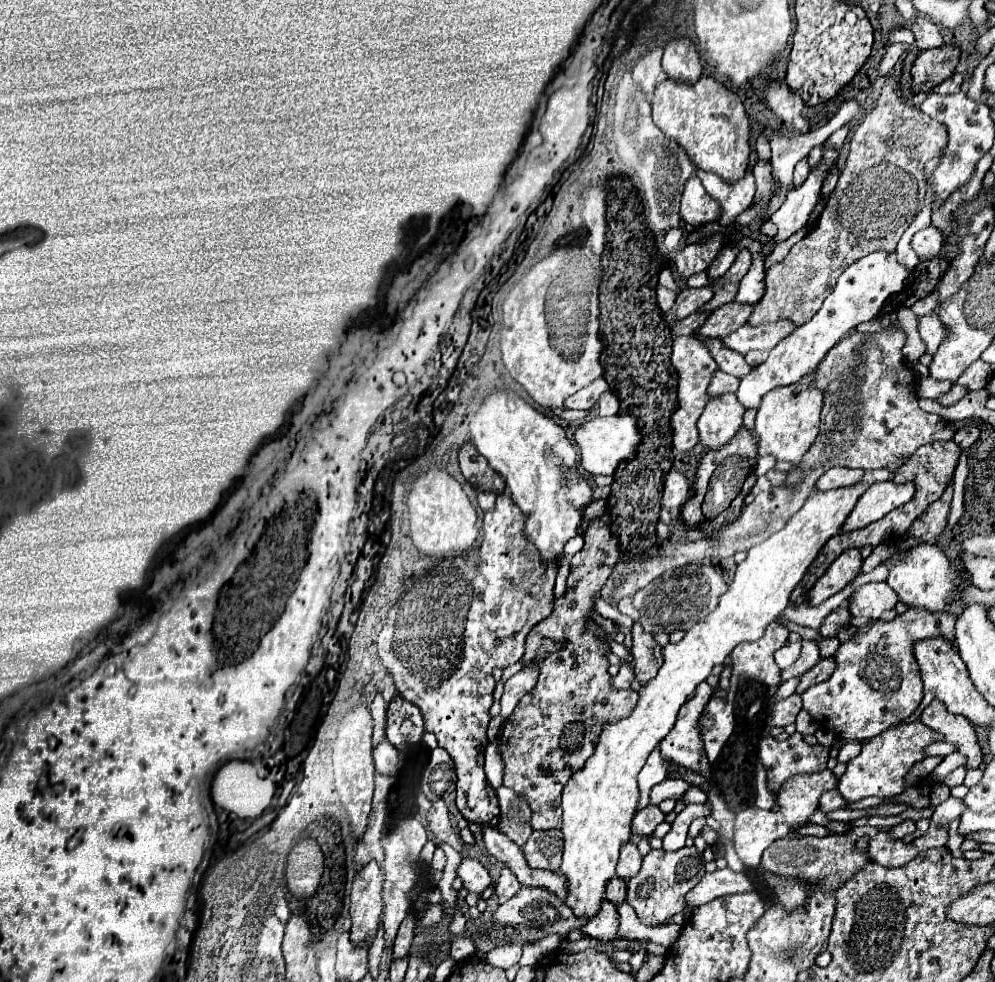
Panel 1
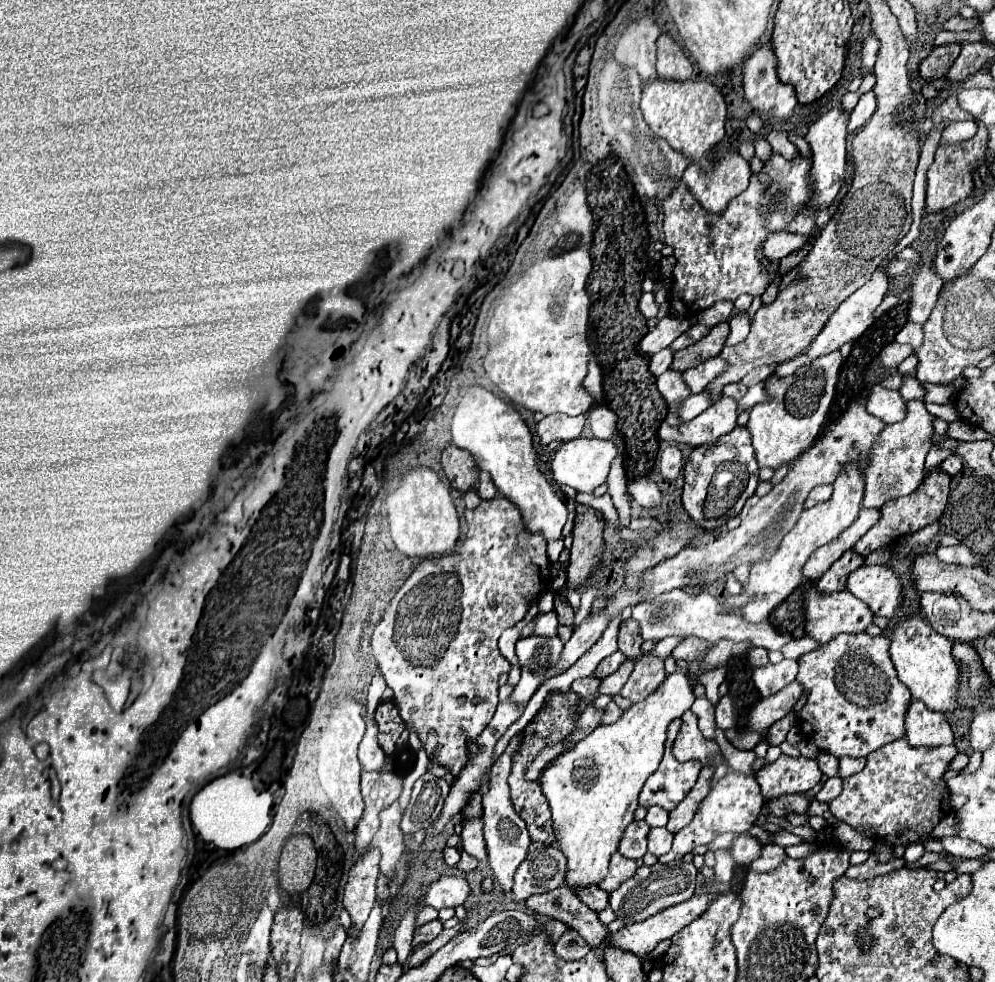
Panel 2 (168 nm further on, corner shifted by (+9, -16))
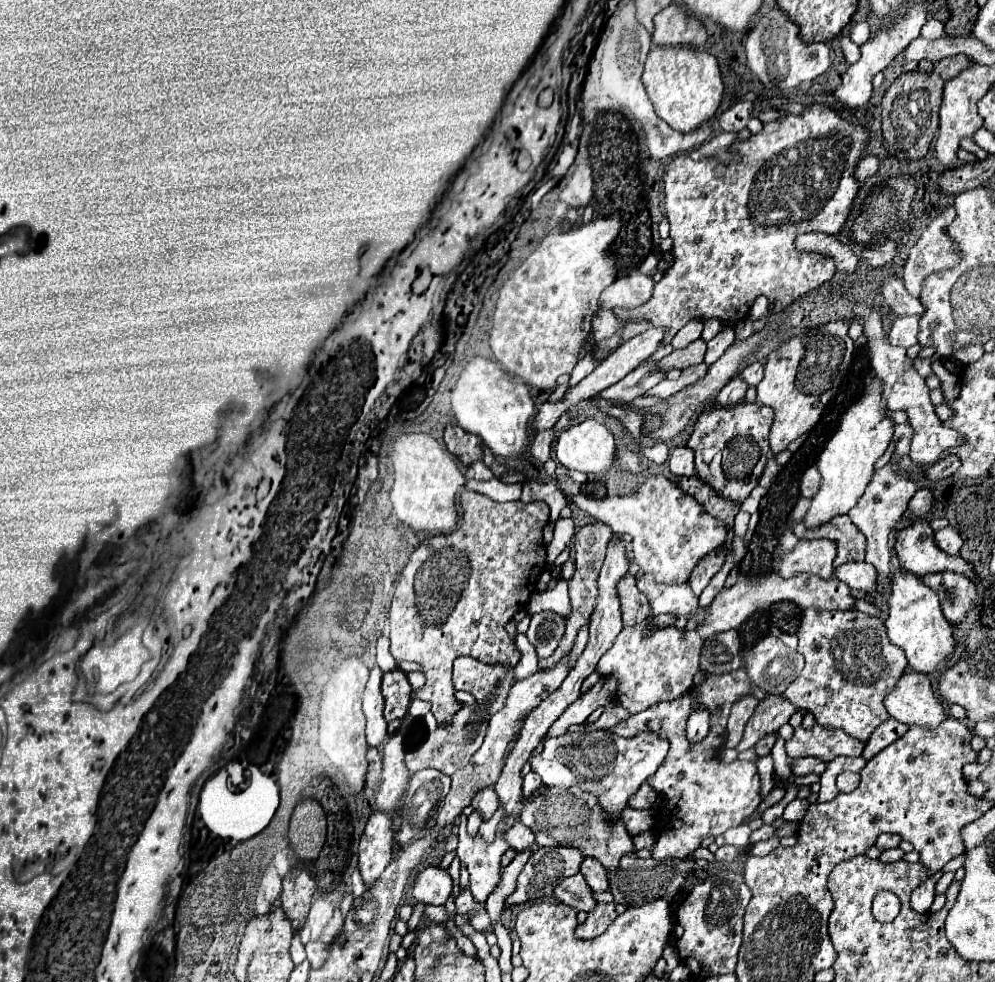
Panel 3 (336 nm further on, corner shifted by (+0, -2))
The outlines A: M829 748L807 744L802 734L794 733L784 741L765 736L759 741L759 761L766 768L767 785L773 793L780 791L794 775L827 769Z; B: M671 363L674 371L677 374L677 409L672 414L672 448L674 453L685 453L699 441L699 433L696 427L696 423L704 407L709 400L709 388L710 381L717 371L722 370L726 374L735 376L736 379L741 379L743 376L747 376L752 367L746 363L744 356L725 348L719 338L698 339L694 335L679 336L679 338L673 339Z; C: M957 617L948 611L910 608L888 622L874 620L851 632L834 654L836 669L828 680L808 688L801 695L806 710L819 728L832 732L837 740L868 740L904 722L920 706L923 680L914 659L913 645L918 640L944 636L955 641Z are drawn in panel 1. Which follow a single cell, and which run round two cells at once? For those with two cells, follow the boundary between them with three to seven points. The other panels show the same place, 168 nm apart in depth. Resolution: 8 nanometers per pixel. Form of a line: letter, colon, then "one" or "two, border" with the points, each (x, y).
A: one
B: two, border (702, 340), (710, 355), (719, 369)
C: one

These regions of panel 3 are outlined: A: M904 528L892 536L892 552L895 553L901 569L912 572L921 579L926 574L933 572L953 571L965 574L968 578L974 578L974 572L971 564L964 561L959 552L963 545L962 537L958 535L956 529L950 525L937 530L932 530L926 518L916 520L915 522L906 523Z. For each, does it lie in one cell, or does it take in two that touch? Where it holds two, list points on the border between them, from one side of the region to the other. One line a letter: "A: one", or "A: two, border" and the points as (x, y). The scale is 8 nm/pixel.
A: two, border (934, 532), (933, 541), (939, 549), (950, 555), (958, 555)

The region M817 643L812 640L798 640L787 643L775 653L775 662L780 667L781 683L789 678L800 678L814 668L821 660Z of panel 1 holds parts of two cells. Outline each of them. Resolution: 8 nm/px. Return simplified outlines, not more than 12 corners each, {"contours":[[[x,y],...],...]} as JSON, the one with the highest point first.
{"contours":[[[801,640],[794,665],[781,671],[781,683],[800,678],[821,660],[817,643]],[[800,640],[784,644],[774,658],[780,671],[800,657]]]}

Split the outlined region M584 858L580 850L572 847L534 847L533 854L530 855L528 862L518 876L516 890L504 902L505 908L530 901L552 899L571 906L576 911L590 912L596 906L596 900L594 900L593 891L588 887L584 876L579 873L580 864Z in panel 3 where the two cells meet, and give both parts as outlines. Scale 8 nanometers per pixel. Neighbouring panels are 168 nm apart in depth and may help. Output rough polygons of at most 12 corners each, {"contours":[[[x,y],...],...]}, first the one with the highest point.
{"contours":[[[534,847],[505,908],[552,899],[584,858],[572,847]],[[581,873],[562,880],[552,900],[576,911],[596,906]]]}

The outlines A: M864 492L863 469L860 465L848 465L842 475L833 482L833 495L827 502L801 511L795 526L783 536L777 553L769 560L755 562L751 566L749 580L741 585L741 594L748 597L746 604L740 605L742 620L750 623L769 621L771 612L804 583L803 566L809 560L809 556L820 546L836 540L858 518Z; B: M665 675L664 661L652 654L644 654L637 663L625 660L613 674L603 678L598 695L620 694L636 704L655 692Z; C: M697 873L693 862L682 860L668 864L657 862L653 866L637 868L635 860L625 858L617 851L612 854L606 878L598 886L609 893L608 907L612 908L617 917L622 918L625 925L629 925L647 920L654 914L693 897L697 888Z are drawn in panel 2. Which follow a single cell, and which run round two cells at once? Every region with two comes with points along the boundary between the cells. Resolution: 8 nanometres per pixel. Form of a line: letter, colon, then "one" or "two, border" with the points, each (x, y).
A: one
B: two, border (635, 663), (625, 683), (620, 688), (620, 693)
C: two, border (637, 868), (627, 880), (609, 893)

